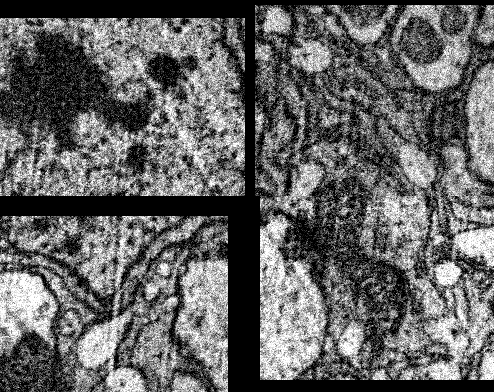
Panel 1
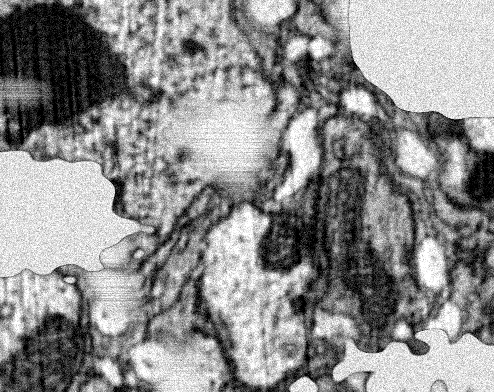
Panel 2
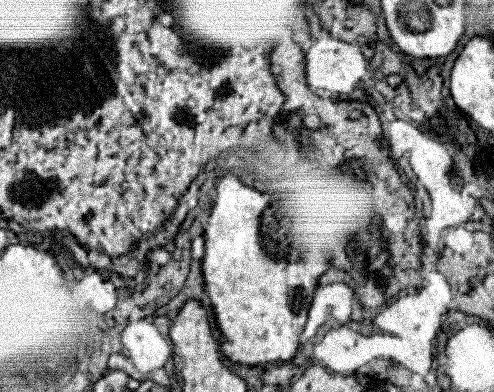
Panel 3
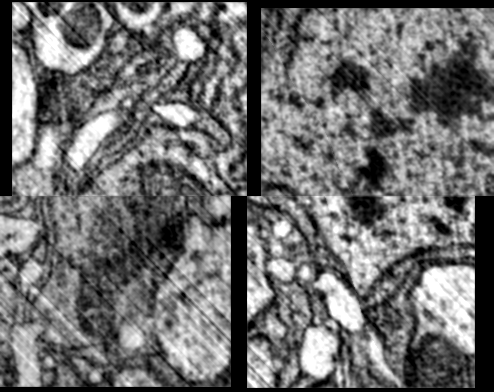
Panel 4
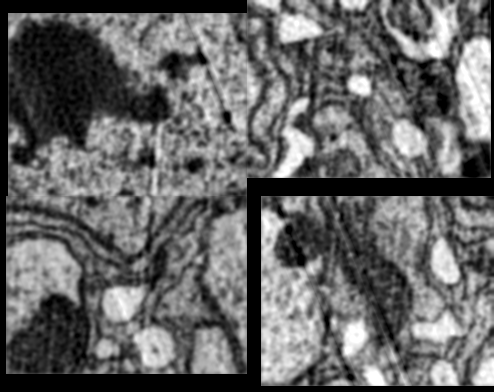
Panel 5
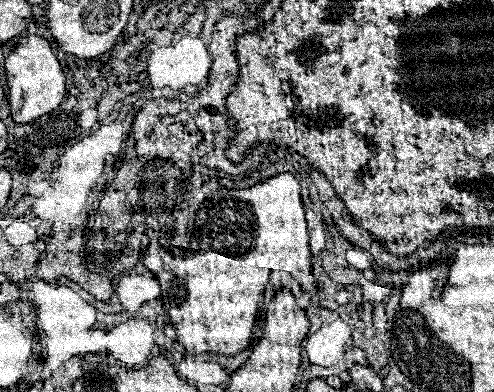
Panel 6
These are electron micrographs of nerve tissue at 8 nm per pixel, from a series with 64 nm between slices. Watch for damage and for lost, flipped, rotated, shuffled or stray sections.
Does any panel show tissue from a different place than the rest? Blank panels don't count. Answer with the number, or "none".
none

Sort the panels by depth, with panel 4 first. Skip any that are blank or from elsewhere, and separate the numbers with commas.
4, 1, 5, 2, 3, 6

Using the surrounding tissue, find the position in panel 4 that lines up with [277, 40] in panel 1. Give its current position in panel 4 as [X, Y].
[225, 18]

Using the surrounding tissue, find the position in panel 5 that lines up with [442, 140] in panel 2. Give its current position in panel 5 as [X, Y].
[438, 121]

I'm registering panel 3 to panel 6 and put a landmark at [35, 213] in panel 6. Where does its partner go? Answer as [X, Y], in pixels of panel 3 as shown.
[478, 210]

